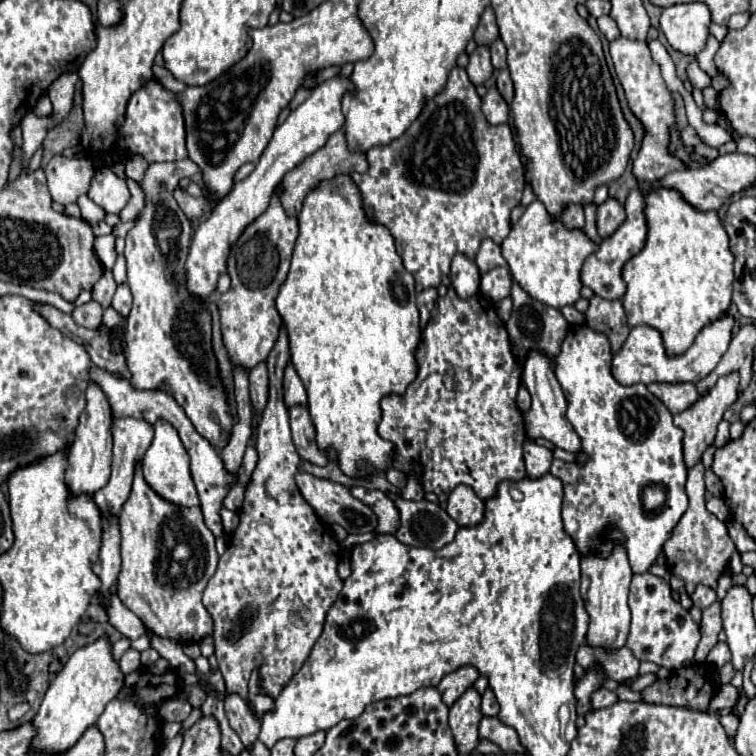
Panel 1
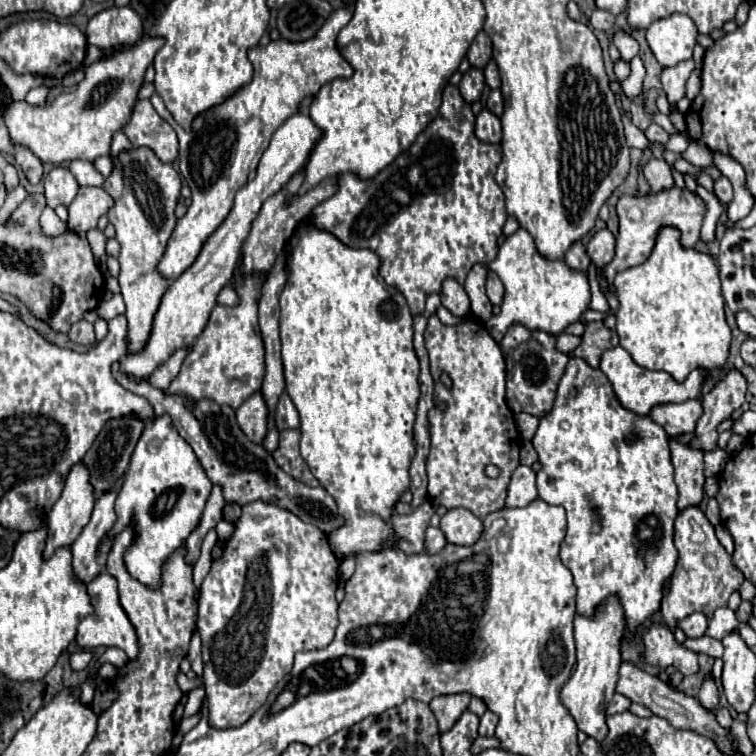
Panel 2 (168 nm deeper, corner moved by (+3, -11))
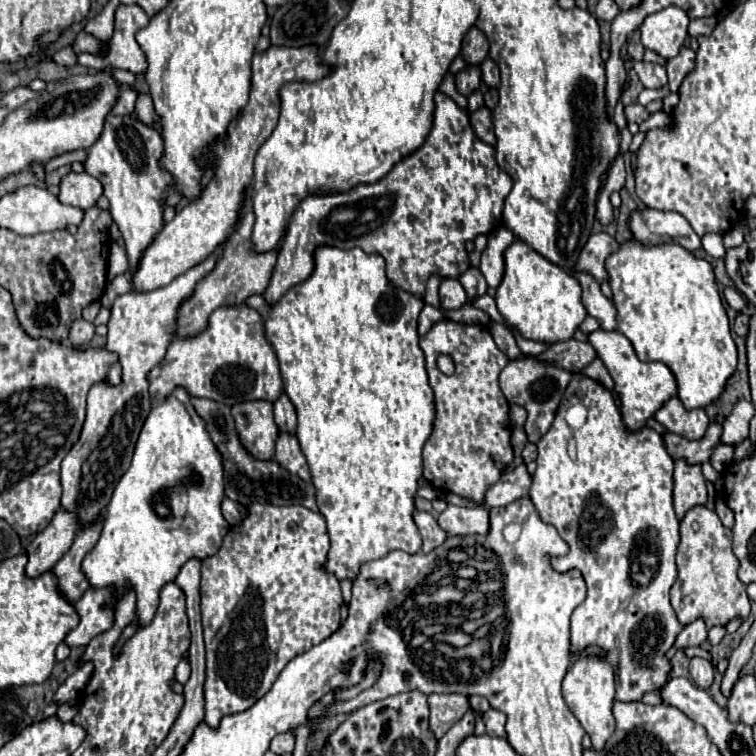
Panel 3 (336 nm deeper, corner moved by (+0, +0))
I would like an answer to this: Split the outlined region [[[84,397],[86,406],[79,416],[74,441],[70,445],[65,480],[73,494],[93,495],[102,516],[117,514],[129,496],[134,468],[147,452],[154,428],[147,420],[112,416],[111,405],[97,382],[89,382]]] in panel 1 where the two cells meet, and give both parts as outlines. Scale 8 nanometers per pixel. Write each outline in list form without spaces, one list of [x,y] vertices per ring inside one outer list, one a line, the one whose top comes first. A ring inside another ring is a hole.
[[[89,382],[84,397],[86,406],[79,416],[74,441],[70,445],[65,480],[73,494],[87,493],[92,495],[105,487],[110,478],[112,463],[111,424],[114,416],[112,416],[107,396],[97,382]]]
[[[114,416],[111,424],[112,434],[112,463],[110,478],[107,485],[93,495],[93,499],[99,506],[101,515],[117,514],[125,504],[131,491],[134,478],[134,468],[138,461],[142,461],[148,445],[154,437],[154,428],[147,420],[130,418],[129,416]]]

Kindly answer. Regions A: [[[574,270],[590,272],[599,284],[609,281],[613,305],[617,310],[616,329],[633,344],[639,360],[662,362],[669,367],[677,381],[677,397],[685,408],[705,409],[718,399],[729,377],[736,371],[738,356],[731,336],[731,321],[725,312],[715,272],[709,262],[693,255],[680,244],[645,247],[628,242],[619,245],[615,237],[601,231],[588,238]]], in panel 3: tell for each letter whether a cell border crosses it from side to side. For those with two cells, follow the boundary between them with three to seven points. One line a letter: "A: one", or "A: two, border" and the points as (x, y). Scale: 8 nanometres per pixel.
A: two, border (620, 245), (604, 261), (608, 279)

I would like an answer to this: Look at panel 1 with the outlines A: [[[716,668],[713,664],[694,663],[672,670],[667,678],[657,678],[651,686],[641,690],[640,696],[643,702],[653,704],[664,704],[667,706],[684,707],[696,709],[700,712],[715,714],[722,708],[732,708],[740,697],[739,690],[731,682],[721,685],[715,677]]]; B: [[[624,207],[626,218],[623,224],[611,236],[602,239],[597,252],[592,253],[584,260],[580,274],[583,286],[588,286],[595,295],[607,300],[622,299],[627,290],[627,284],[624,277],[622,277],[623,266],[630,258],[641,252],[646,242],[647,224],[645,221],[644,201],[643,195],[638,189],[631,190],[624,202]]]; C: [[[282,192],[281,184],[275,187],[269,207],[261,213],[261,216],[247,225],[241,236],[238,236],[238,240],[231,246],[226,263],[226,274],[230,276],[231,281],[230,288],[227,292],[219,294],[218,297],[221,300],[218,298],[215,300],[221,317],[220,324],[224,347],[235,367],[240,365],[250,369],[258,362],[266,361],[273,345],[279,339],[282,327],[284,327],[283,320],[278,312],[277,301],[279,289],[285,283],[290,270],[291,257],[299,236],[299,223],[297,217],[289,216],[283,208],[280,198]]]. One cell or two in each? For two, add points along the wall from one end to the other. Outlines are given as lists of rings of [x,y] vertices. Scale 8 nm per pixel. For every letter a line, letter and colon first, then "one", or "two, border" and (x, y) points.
A: two, border (720, 684), (710, 700), (708, 711)
B: one
C: one

